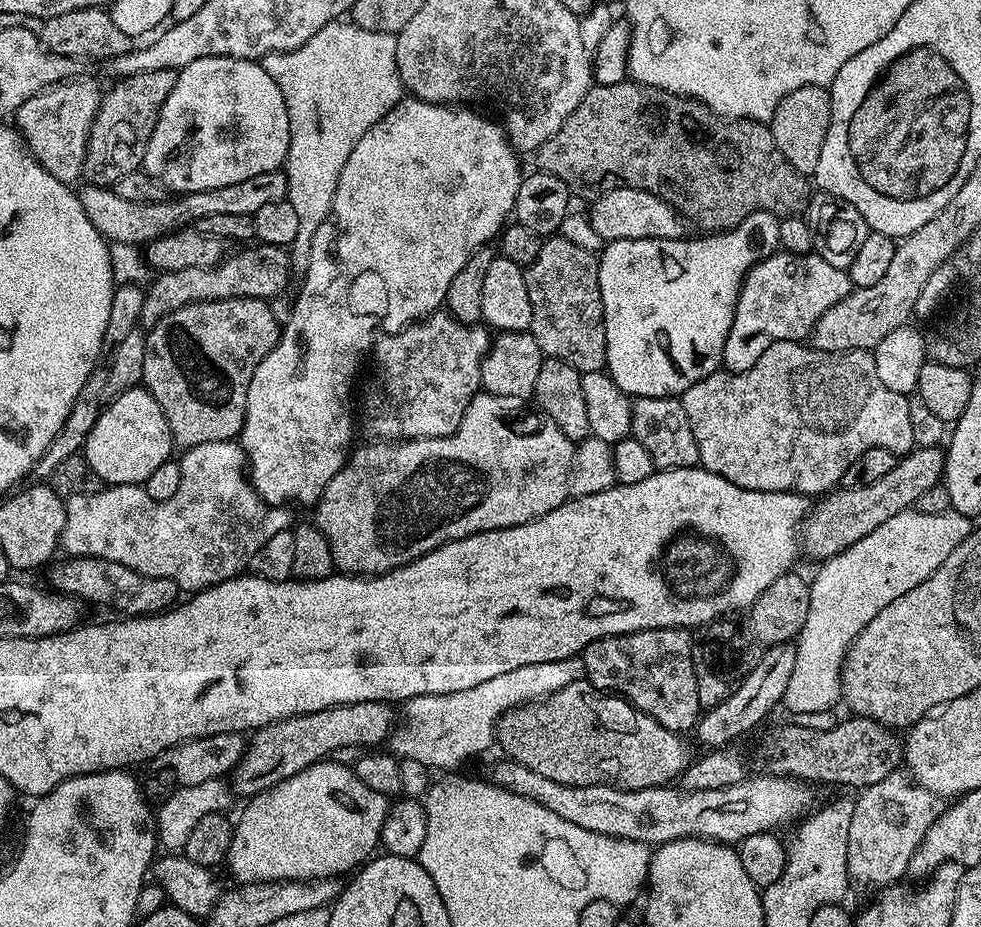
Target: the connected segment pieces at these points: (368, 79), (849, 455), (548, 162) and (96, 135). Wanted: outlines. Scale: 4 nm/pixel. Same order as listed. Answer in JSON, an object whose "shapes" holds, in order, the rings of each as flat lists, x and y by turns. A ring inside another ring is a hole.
{"shapes":[[[338,19,322,26,310,42,289,52,266,54,262,63,282,90,290,114,290,150,282,170,288,179,286,198,298,214,298,238,290,246,290,259,293,269,303,270,308,267,314,234,332,209,346,158,362,134,402,99,396,38,391,32,362,30]],[[783,340,774,342,754,366,745,372,729,372,717,370,710,373,702,382,694,382,690,390,679,397,680,405,686,410,686,418,690,418,690,430,694,430,694,442,698,442,700,455,699,467,708,472,726,478,726,482,734,482,734,486,742,486,746,490,762,490,763,492,796,492,800,496,819,498,835,489,840,484,842,474,866,450,881,448,897,454,912,451,916,447,914,429,910,422,909,397,898,394,898,390,889,390,878,378,878,366,874,366,874,355,871,351,862,352,820,352,804,342]],[[631,78,622,79,617,84,596,84,592,87,586,94,586,98,582,98,582,102,578,102,574,114,570,114,570,118,566,118,566,122,562,122,562,126,558,126,558,134,546,138,544,145,536,149,534,159,540,163,537,164,539,171,549,172,562,178,562,182,566,182,568,191,573,194,581,192,582,195,588,196,587,198,595,198,601,192,609,192,615,188,646,190,665,200,679,216,684,217,689,225,697,224,700,230,708,234,736,228,746,218,750,218,750,214,755,212,772,212,781,218,803,213,814,195,814,188,809,177,804,176,798,170,794,170,794,166,790,166,790,162,786,162,782,150,778,150,778,142,774,142,771,127,765,121,718,116,699,100,693,100,687,96,675,96,674,93,661,88,638,84]],[[171,68,126,76,117,79,115,81,117,84,109,92,107,89,103,93,100,109,90,126,86,142,82,176,88,184,106,188,118,182,118,178,122,178,125,174,141,171,150,134,154,134,158,114,166,98,170,98,170,90,174,90,176,74,177,69]]]}

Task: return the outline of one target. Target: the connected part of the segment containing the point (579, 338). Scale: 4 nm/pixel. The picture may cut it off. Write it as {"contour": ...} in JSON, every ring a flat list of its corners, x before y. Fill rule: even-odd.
{"contour":[[553,234,540,245,538,258,526,269,526,290,530,290,530,310,532,311,532,337,544,351,545,357,553,356,562,362,570,362,574,370,580,373,603,372,606,368,606,326,604,325,604,307,602,294,598,286,597,253,590,248,578,246,575,242,566,242,566,238]]}

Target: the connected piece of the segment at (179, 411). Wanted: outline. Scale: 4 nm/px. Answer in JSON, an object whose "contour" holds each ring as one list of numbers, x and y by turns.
{"contour":[[201,300,174,310,152,327,146,336,143,387,162,406,170,434,181,449,202,442,222,442,239,437,246,418,246,394,254,370,280,340,281,321,266,300]]}

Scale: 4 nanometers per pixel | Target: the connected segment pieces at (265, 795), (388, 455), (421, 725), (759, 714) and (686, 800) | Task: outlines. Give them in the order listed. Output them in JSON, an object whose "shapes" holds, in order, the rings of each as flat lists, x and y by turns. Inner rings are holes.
{"shapes":[[[332,758,320,760,306,770,302,770,298,774,294,774,274,786,270,786,264,792,259,792,245,803,248,805,245,806,244,813,240,816,240,821,238,819,235,821,232,830,232,841,230,842,230,850,226,861,226,868,232,871,232,876,236,879,236,882,254,884,274,880,326,880,329,878,340,878,343,877,343,872,349,871,348,873,351,873,353,870,359,869,377,851,380,835,382,834,382,822,386,822,386,814,390,807,389,797,382,794,374,794,374,790,370,790,370,786,362,786,362,782,349,765,347,768,344,764,335,764,336,762]],[[481,390,470,402,470,406,466,410,458,430,454,430,454,434,442,438,422,438,421,440,368,442,365,448,358,448,349,455,348,463,344,468,338,470,338,474,334,474,334,478,330,478,326,490,320,496,320,503,314,508,314,512,316,512,314,523,322,530,322,534,326,534,326,542,330,542,333,565,344,574,381,576,384,572,392,572,395,568,401,568,422,558,427,552,443,544,449,544,479,532,522,526,526,522,542,518,542,514,550,514,550,510,562,506,564,501,569,499,568,483,572,477,573,440,566,438,566,434,562,434,562,430,558,430,558,425,546,413,518,398,504,398]],[[571,656,565,660,555,660,554,662,534,662,534,666,518,666,518,670,510,670,510,674,498,674,498,678,490,678,486,682,481,682,479,686,470,686,470,690,458,690,450,694,426,694,425,696,416,696,413,700,407,701,402,708,402,723,393,727,391,736,388,737,386,744,393,756,403,758,405,760,413,760,414,762,422,762,422,766,426,766,429,770,437,770,436,768,448,768,444,770,456,770,463,760,468,760,471,756,476,756,479,752,484,752,488,747,496,744,496,723,500,721,500,717,505,712,509,712,511,708,517,708,528,703,529,700,540,700,544,696,554,694,558,690,562,690,562,686,570,686,570,682,578,682,585,679,584,662,580,656]],[[791,643,787,644,774,644,768,647,765,647,763,649,762,655,760,657,760,661,757,662,754,667,750,670,750,674,746,674,746,678,740,683,740,685,737,686,737,688,730,694,730,698,726,698,725,700,722,701,718,706,714,706,713,708,707,709,701,715,695,729,694,729,694,736,697,736,698,739,701,740,702,743,705,744,705,749,708,750,724,750,729,747,728,744,731,742,731,740,736,740,739,738,739,736,744,736,747,734,748,731,751,730,751,728,756,728,759,726,760,723,763,722,764,719,767,718,768,715,771,714,772,712,772,707,775,706,775,704,779,705,781,701,784,699,784,695,786,694,786,685,790,683,790,674,794,674,794,658,796,657,796,649,793,647]],[[500,758,492,768,490,780,497,788,530,798,530,802,538,802,538,806,546,806,546,810,558,814,558,818,566,818,566,822,582,826,582,830,594,830,649,846,659,846,687,836,736,846,750,834,780,830,776,828,791,820,799,821,803,810,813,807,812,792,808,789,811,787,805,781,794,780,790,776,759,775,749,775,742,782,734,782,734,786,722,786,722,790,686,792,676,786,626,790,605,784,574,786,554,782,542,774,534,774,534,770,518,762]]]}

